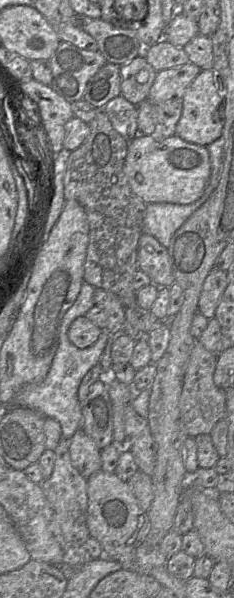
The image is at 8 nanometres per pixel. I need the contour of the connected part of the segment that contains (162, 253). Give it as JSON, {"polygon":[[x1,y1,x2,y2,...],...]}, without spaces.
{"polygon":[[142,233,137,246,137,268,147,274,152,283,158,287,170,288,175,283,171,258,166,247,153,236]]}

